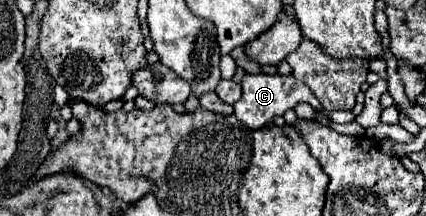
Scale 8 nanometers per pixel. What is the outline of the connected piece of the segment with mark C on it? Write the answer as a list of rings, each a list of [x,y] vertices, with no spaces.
[[[247,73],[241,81],[241,87],[243,87],[243,97],[233,105],[235,117],[251,129],[261,129],[261,127],[269,125],[273,121],[273,117],[279,117],[285,111],[293,109],[299,101],[305,101],[305,103],[313,105],[315,109],[321,109],[317,97],[311,93],[311,89],[307,89],[307,85],[303,85],[303,81],[295,81],[295,77],[291,77],[291,75],[279,75],[279,73],[251,75],[251,73]]]

